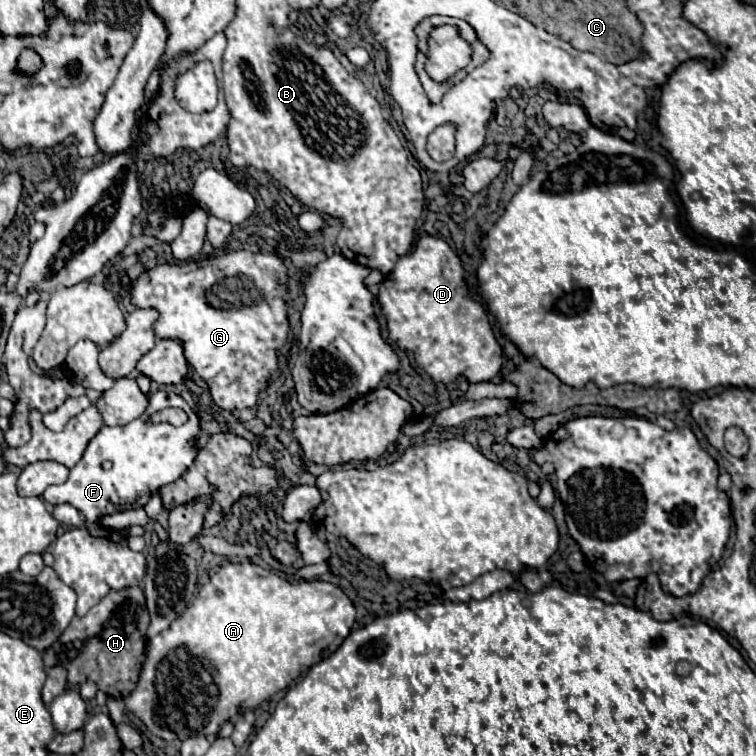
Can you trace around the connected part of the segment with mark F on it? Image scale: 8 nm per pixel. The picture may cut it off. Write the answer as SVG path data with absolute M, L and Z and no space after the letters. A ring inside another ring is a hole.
M157 391L155 395L149 395L149 405L141 417L133 419L123 427L103 425L99 433L89 441L79 463L69 471L67 481L61 485L47 487L43 499L51 505L59 505L59 503L73 505L83 513L87 523L95 523L109 513L145 507L151 495L157 493L159 487L177 481L185 473L185 469L193 463L193 457L197 455L195 443L199 433L201 427L195 411L177 393ZM165 407L183 409L189 421L183 423L181 427L173 427L169 423L159 423L159 425L147 423L147 417L151 413ZM105 459L113 463L109 471L101 467Z

